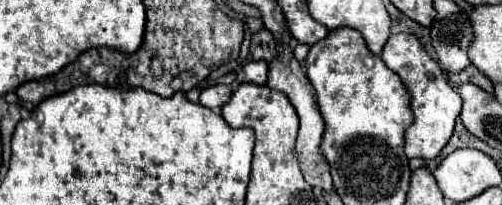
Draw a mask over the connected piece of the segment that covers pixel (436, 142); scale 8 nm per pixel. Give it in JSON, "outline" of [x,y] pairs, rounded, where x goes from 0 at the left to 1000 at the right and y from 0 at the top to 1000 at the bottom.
{"outline":[[[783,166],[775,176],[759,293],[803,390],[807,429],[819,459],[823,605],[807,644],[807,751],[811,771],[863,780],[875,761],[882,712],[902,663],[906,585],[918,556],[922,488],[898,429],[898,400],[886,380],[875,312],[843,244],[835,195],[823,166]]]}

